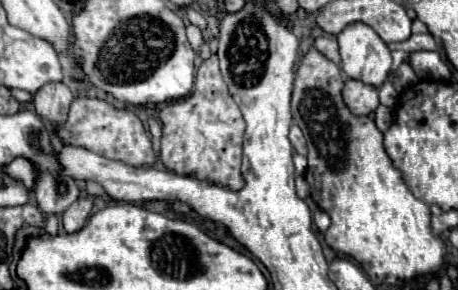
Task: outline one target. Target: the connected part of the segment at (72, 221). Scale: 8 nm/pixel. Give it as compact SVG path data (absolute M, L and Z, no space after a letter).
M77 199L65 213L63 213L63 229L67 233L75 233L79 229L83 229L83 225L87 223L89 215L91 215L93 203L89 199Z

